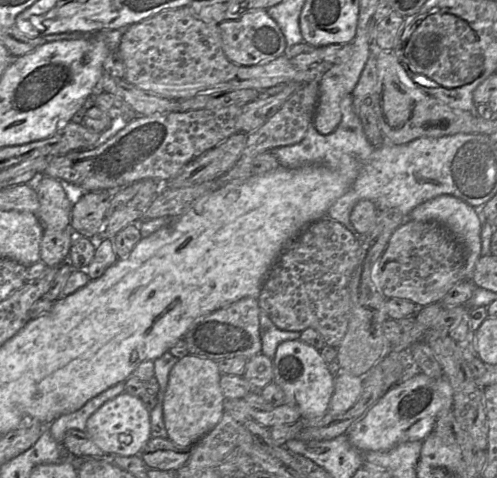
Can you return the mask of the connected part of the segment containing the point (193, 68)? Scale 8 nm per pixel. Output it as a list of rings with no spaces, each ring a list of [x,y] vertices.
[[[188,6],[163,10],[126,27],[117,51],[125,65],[126,72],[124,79],[127,82],[146,92],[171,100],[191,98],[207,89],[255,89],[264,91],[270,87],[288,82],[319,82],[323,74],[333,65],[321,61],[307,68],[298,68],[285,55],[253,66],[237,65],[231,62],[224,54],[218,24],[204,21]]]

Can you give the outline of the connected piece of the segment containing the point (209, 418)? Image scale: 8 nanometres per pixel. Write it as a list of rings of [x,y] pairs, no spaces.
[[[187,355],[171,369],[163,399],[163,418],[168,439],[180,447],[192,447],[221,420],[225,397],[220,387],[221,372],[217,362]]]

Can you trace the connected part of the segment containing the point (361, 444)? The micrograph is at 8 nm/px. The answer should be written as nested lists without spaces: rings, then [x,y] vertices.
[[[419,373],[411,379],[394,385],[347,431],[349,442],[356,449],[385,451],[408,441],[423,441],[434,429],[437,420],[452,409],[453,389],[449,381],[431,378]]]

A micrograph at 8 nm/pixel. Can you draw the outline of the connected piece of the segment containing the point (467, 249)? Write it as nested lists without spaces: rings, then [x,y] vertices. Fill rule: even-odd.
[[[440,195],[415,207],[407,217],[445,226],[464,250],[464,279],[471,280],[481,256],[481,212],[450,195]]]

